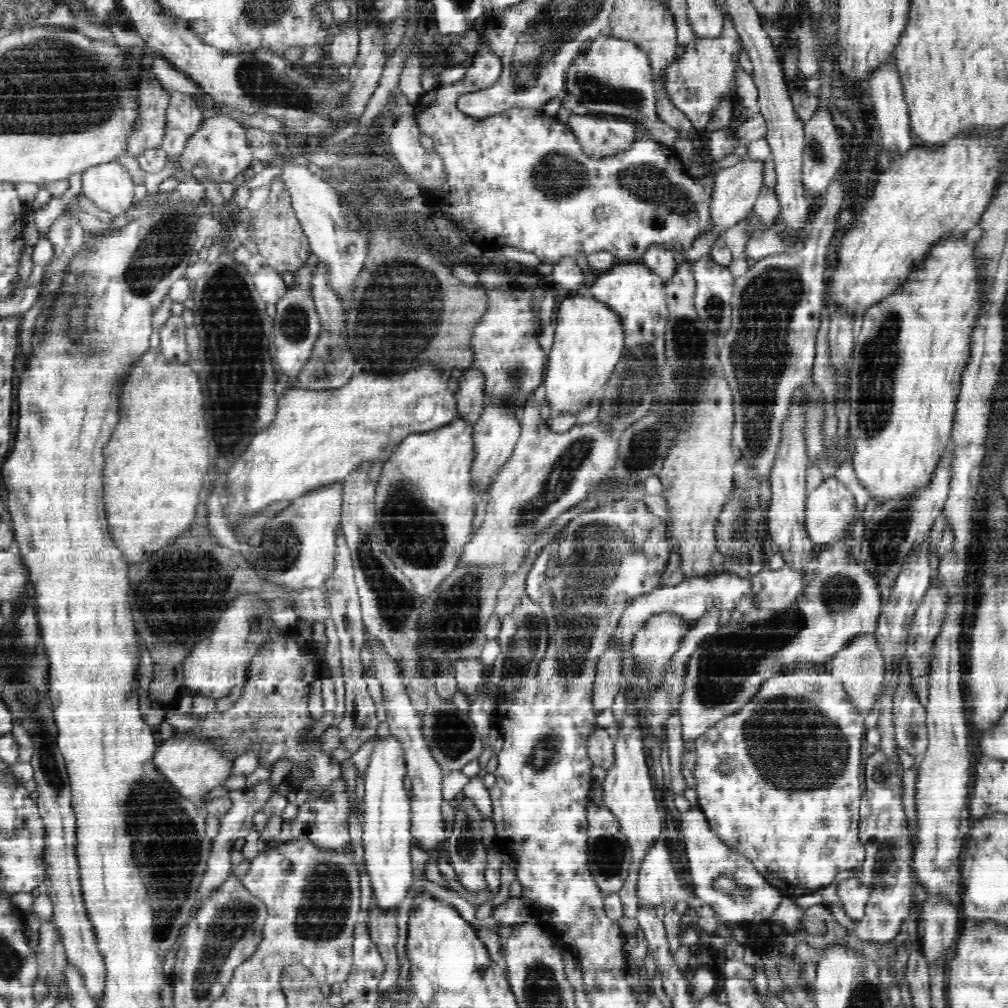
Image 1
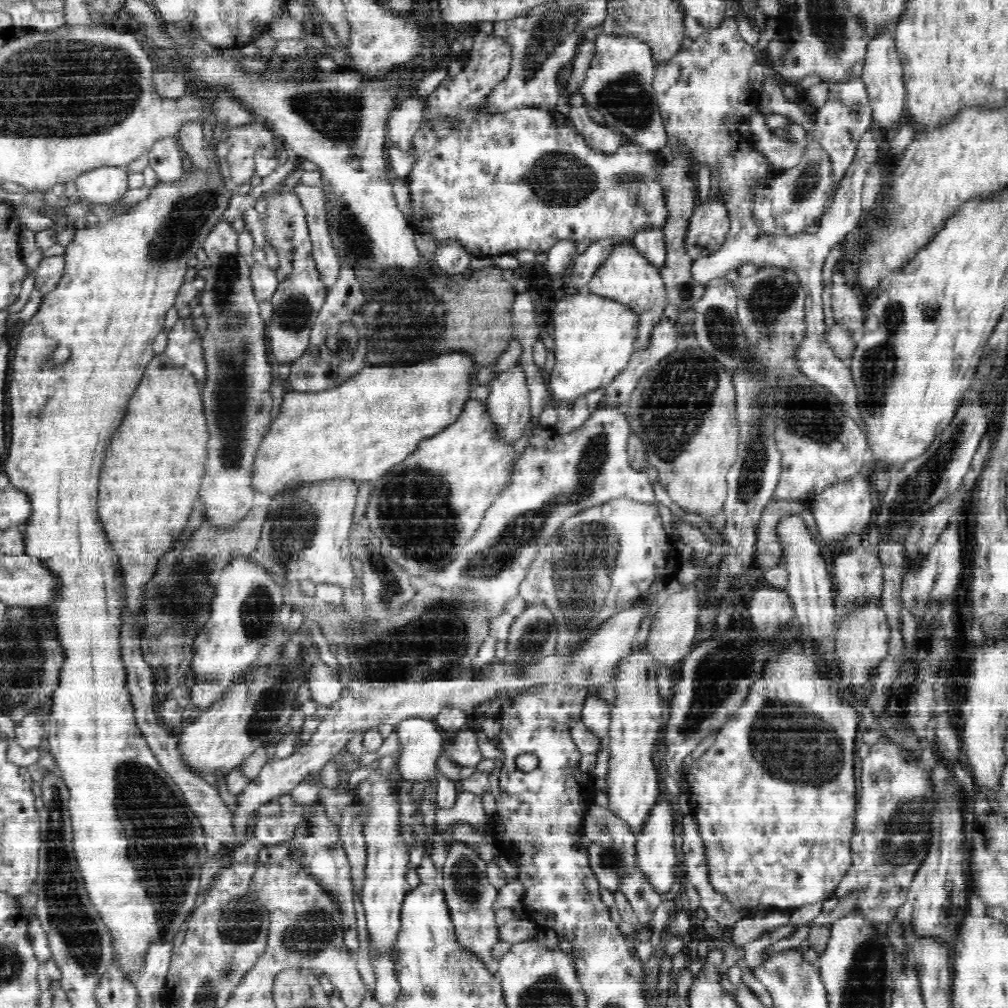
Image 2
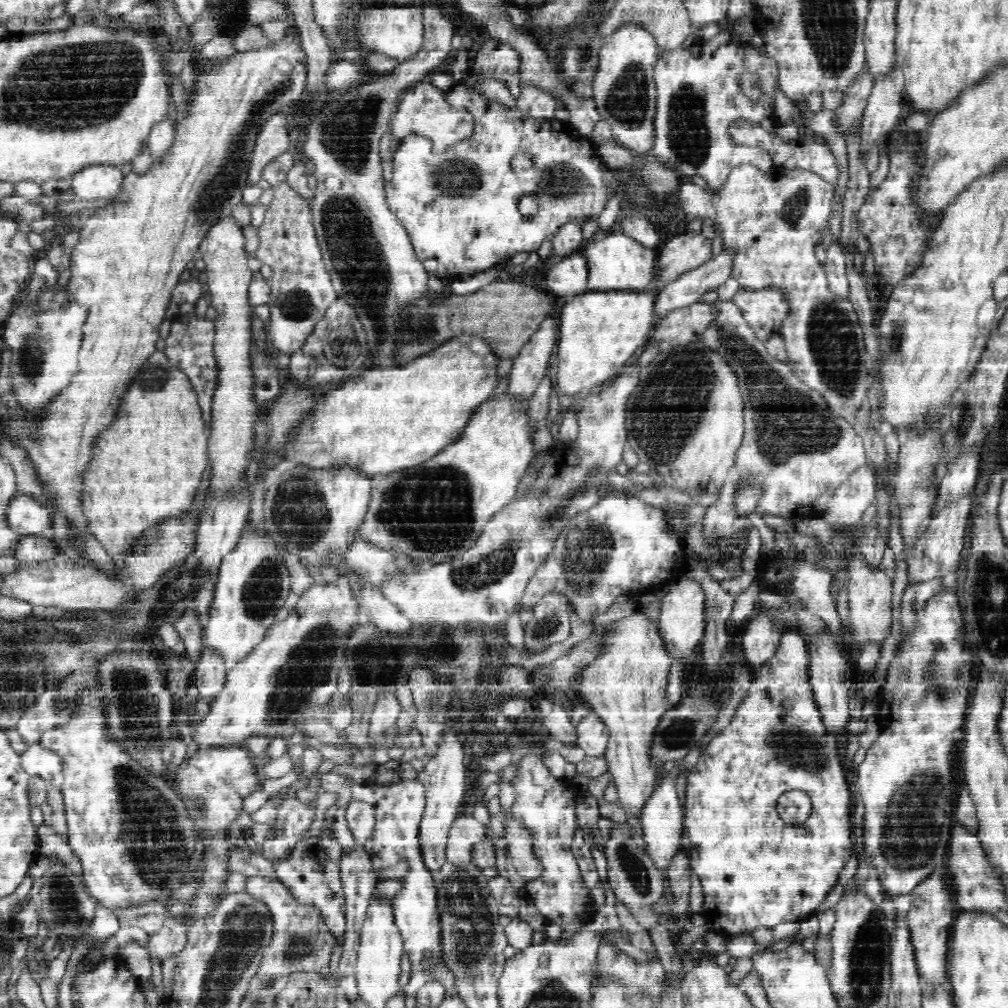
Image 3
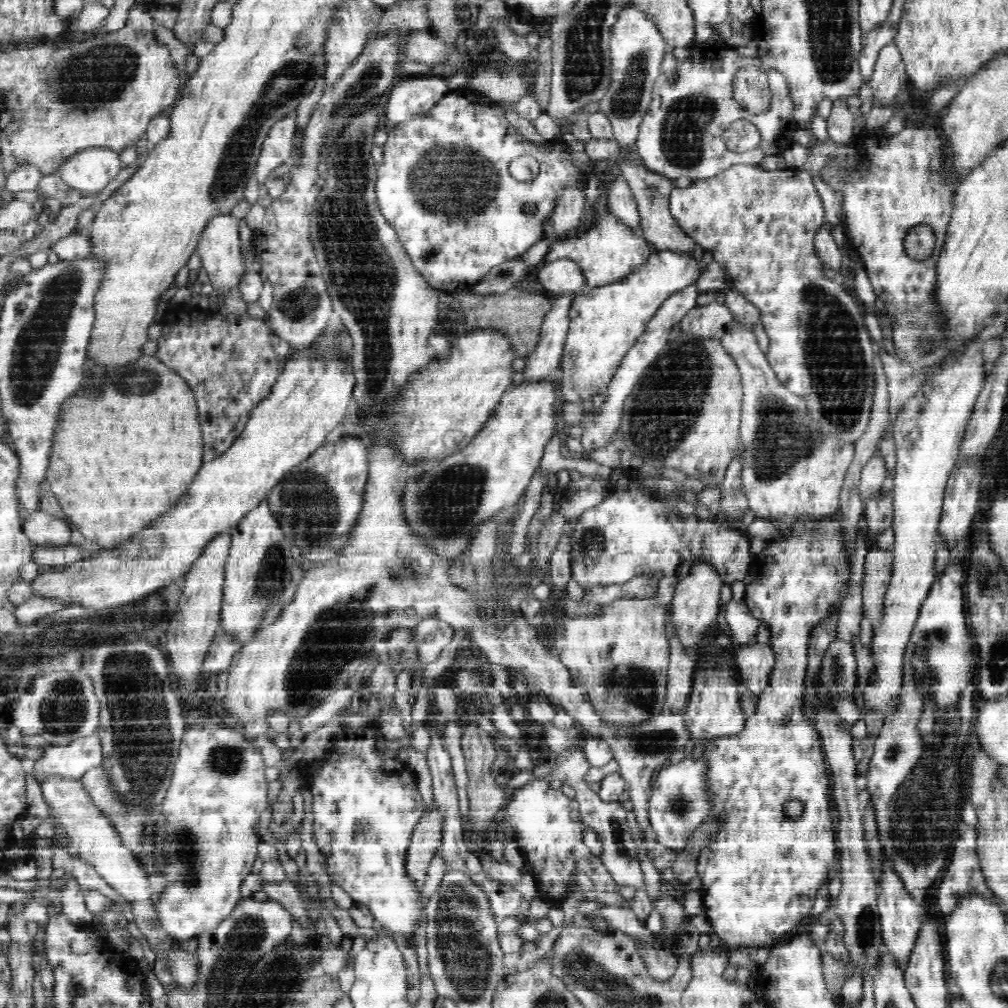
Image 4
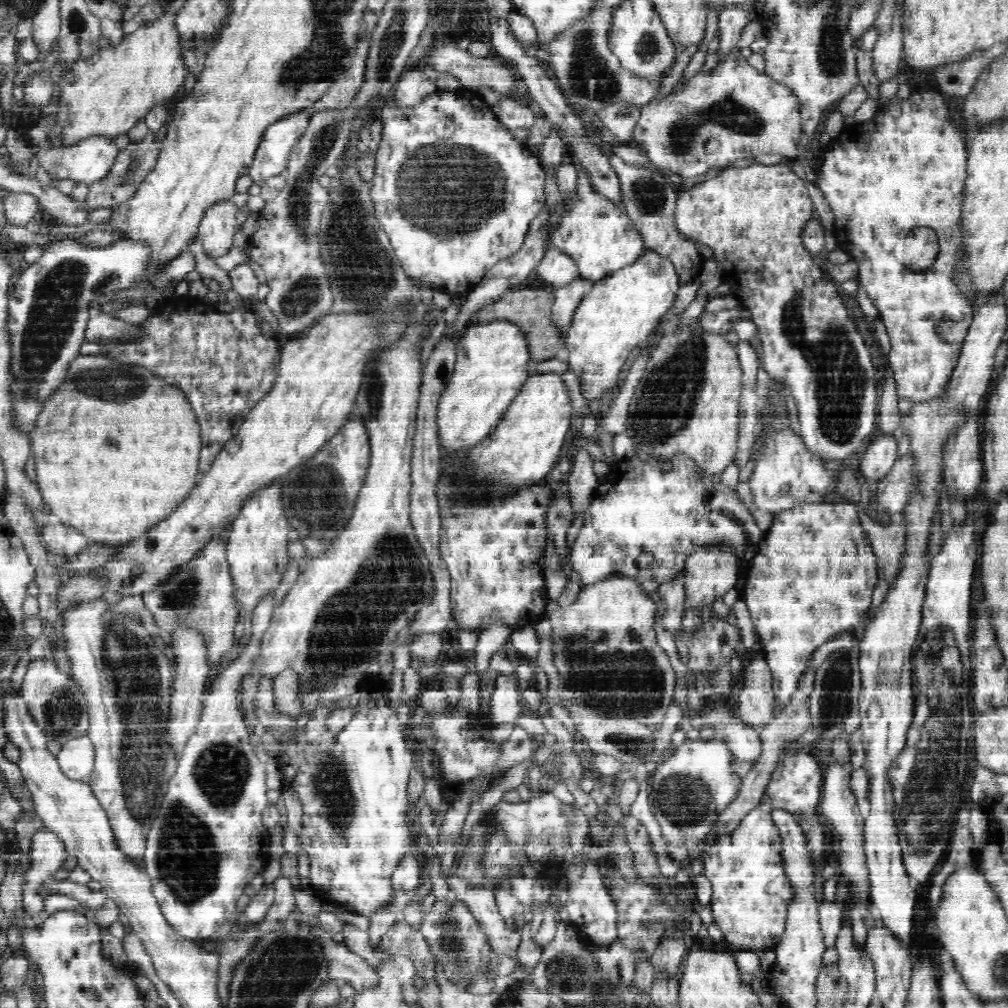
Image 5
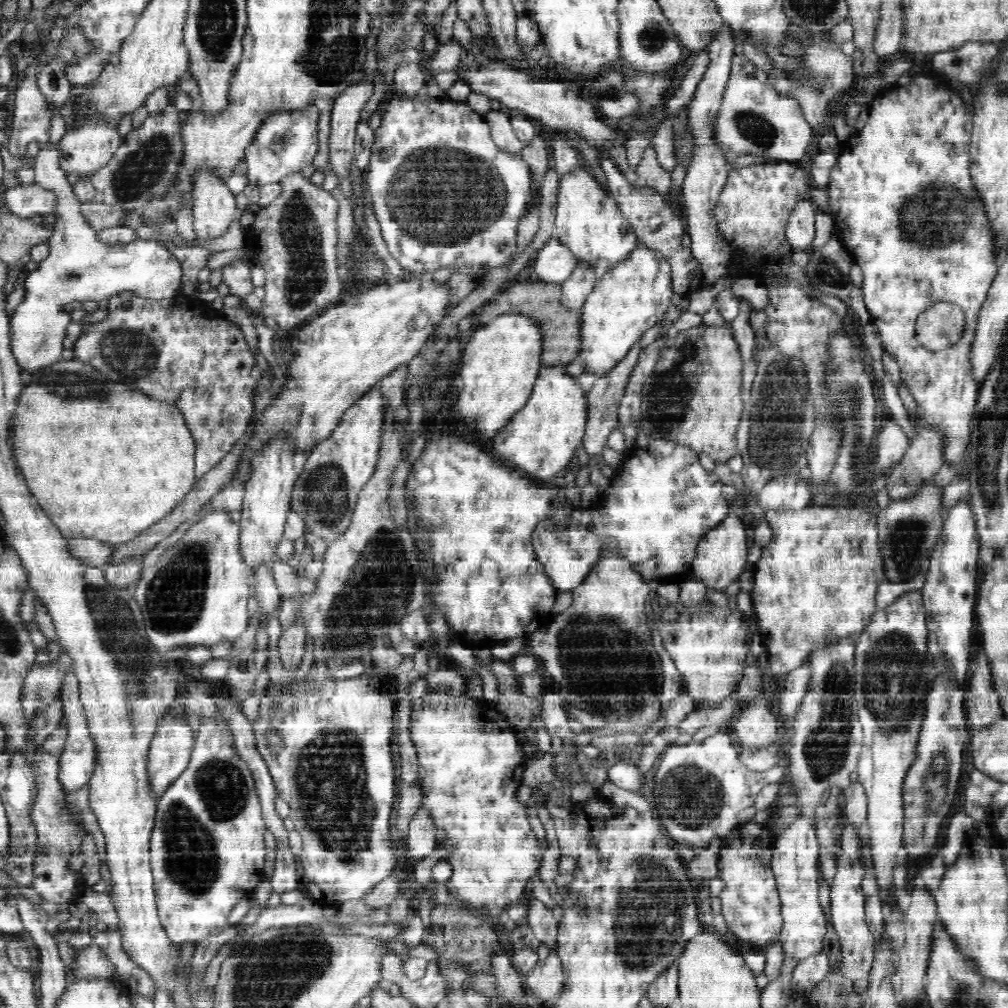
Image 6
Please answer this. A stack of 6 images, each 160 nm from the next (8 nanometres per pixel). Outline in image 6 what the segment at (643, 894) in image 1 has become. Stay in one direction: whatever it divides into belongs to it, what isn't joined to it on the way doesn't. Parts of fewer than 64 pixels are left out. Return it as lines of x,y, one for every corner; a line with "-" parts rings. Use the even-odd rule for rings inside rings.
720,730
702,740
688,744
668,745
660,754
660,764
654,776
653,788
649,791
654,814
662,820
664,830
676,842
673,844
694,844
706,846
714,838
721,840
740,825
738,812
754,806
756,796
768,784
784,778
788,768
785,754
772,769
754,774
746,770
739,761
738,753
730,741
731,735

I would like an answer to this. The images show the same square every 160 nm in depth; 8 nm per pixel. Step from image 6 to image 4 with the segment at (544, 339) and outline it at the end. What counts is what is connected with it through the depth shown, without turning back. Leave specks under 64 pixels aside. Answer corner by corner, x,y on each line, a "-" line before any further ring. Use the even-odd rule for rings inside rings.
512,288
503,294
468,294
464,296
460,312
464,312
466,324
470,328
498,330
510,342
511,350
520,357
532,354
540,340
540,328
548,311
552,308
553,301
544,298
541,291
522,290

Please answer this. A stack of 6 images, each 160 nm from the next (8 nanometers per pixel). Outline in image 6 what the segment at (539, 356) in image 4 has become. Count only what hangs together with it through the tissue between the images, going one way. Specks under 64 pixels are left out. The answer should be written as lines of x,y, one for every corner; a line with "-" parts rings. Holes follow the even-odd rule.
577,260
576,268
561,286
560,303
570,310
581,310
586,298
593,292
598,279
594,267

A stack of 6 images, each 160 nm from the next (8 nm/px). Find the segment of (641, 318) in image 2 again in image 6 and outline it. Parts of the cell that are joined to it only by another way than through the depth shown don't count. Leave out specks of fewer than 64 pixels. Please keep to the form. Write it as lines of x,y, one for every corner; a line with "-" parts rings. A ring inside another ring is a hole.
582,165
576,166
570,174
561,176
561,179
558,186
555,237
574,253
577,260
594,267
599,280
640,246
637,234
618,209
615,200
608,197
603,185
590,172
586,172

